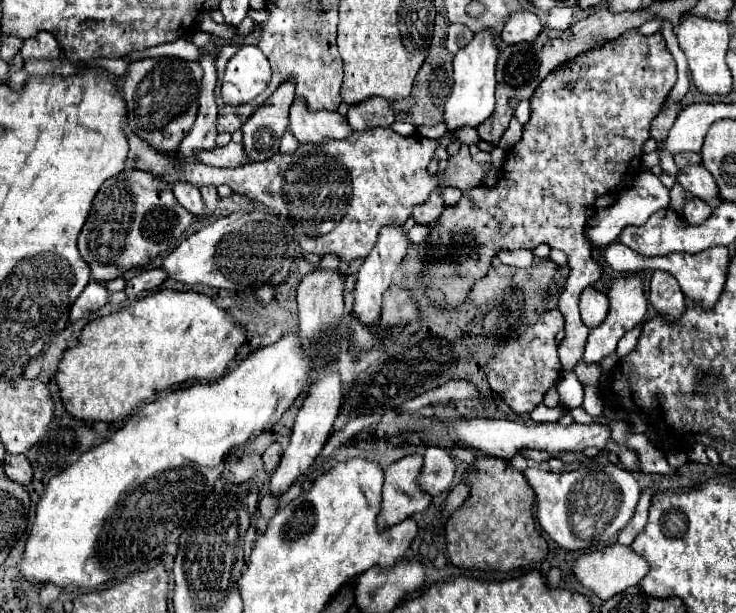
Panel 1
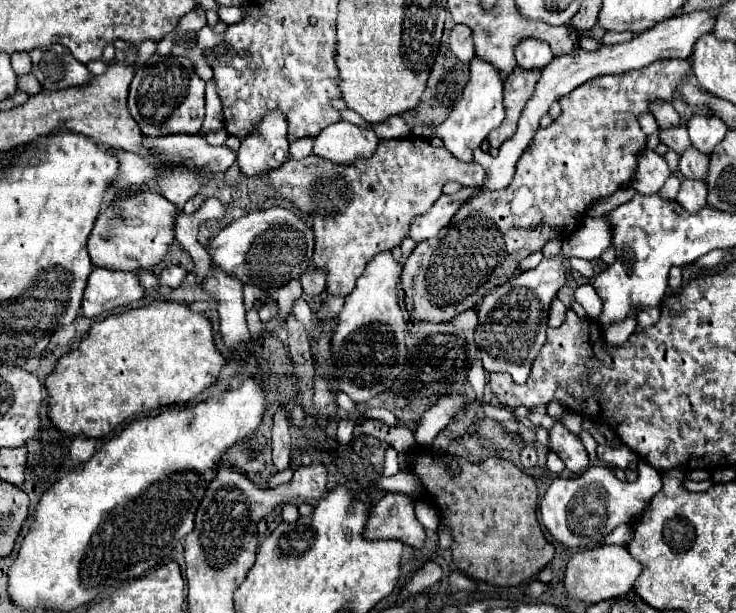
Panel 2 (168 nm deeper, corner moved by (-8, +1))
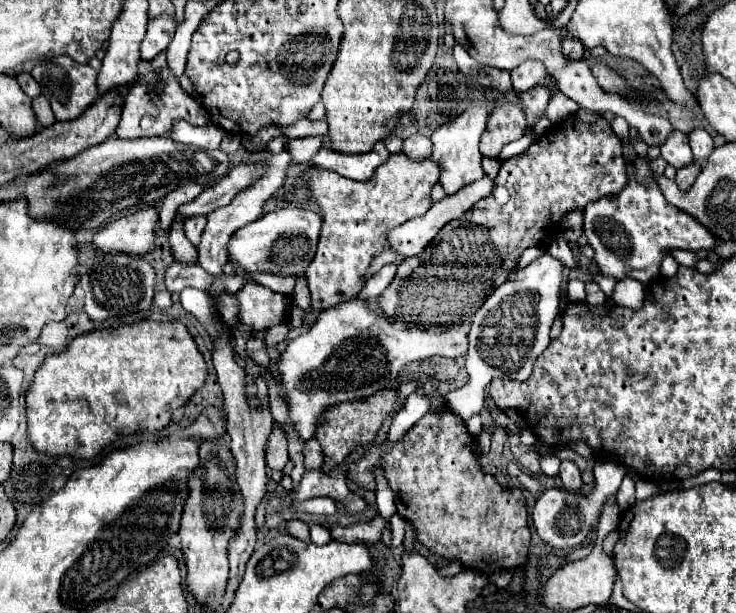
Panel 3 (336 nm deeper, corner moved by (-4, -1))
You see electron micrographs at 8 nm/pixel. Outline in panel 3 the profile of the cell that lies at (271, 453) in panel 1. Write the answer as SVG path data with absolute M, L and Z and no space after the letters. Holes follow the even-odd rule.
M275 426L275 430L271 432L271 436L269 436L269 440L267 440L265 460L267 460L267 466L269 466L271 470L283 470L285 464L289 462L287 440L285 440L283 432L279 430L279 426Z

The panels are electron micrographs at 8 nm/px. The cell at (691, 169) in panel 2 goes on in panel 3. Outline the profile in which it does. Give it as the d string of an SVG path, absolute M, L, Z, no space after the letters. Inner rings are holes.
M673 130L665 138L665 142L659 146L659 150L661 150L661 156L665 158L665 162L675 166L675 168L681 168L681 166L693 162L693 154L691 154L691 148L687 142L687 134L683 134L681 130Z

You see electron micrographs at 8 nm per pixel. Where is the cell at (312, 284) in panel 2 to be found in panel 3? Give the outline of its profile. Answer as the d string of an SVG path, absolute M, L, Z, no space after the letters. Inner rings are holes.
M305 278L297 284L297 288L293 292L293 300L295 300L295 306L299 306L303 310L307 310L311 306L311 302L309 302L309 288L307 288L307 280Z

